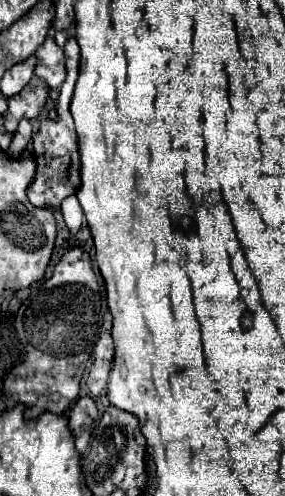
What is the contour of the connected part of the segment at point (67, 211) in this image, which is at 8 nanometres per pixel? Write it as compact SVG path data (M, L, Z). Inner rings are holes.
M75 195L63 199L63 203L61 203L61 211L63 211L63 217L65 217L67 227L71 227L73 231L79 229L81 223L85 221L85 217L83 217L83 209L81 209L81 205L79 205L79 201L77 201Z

